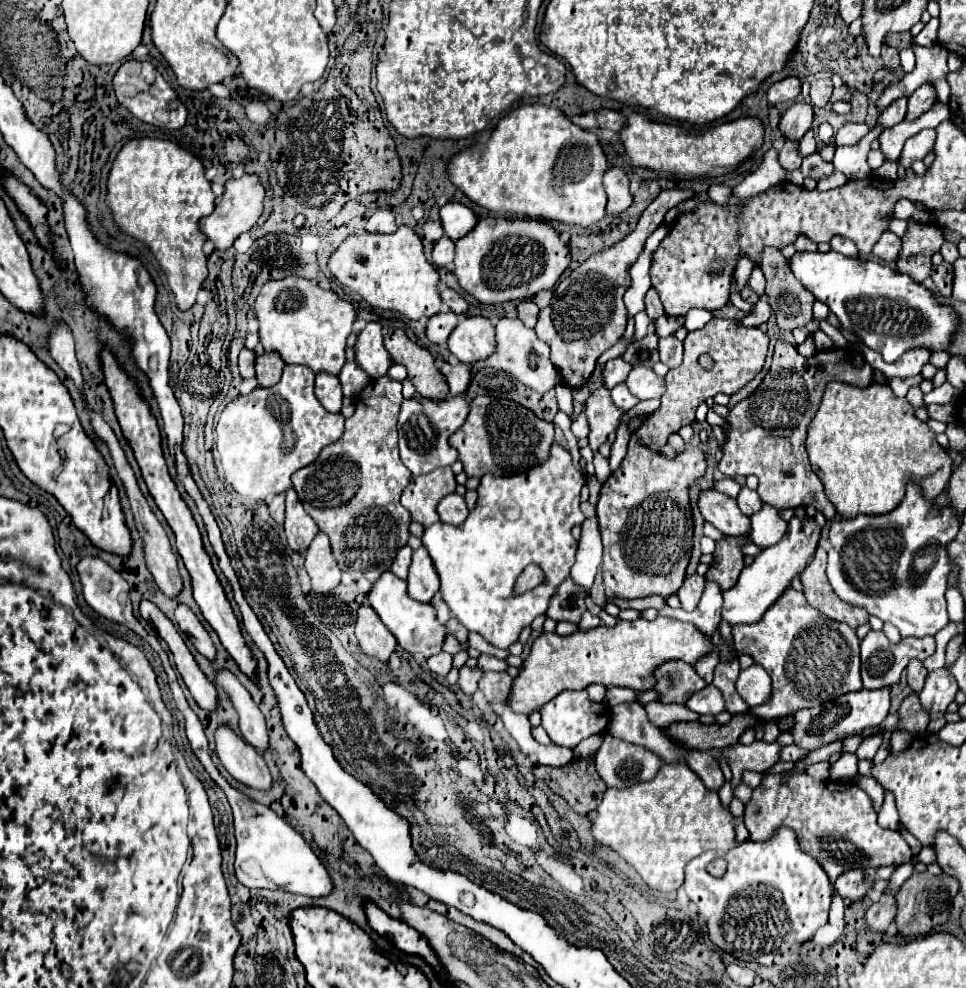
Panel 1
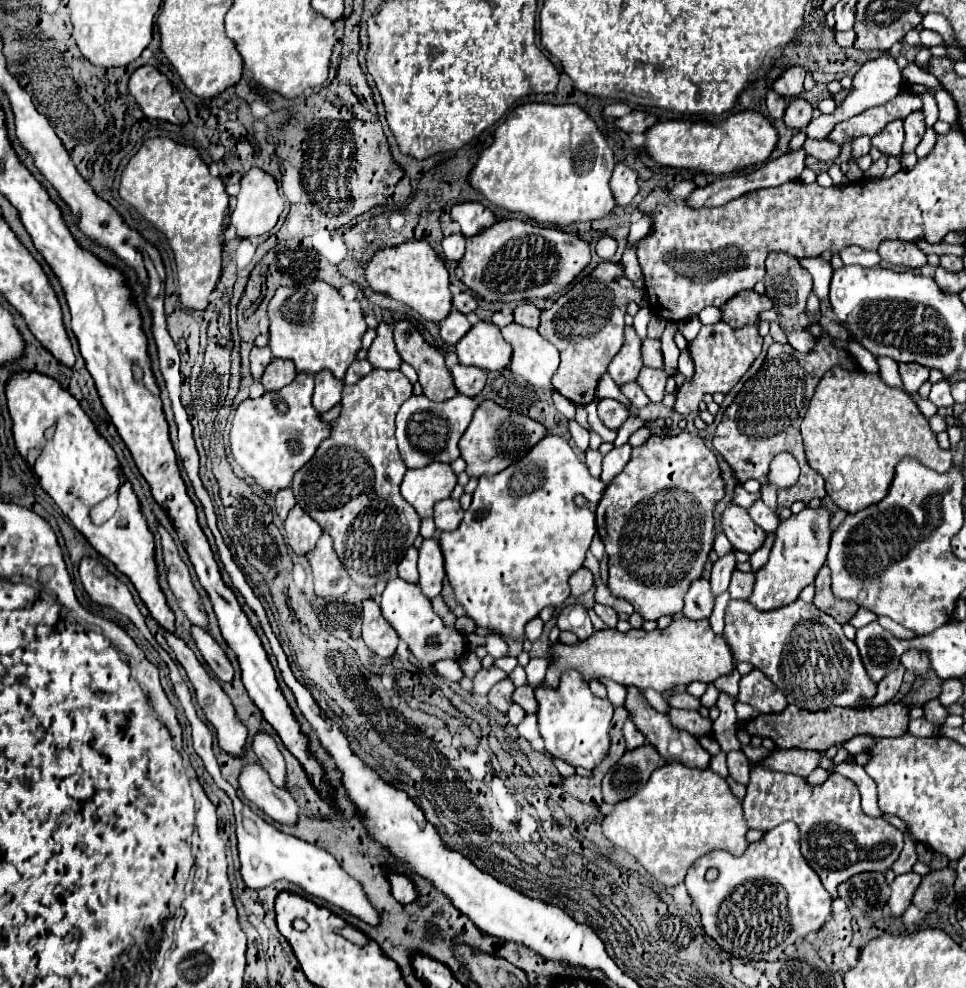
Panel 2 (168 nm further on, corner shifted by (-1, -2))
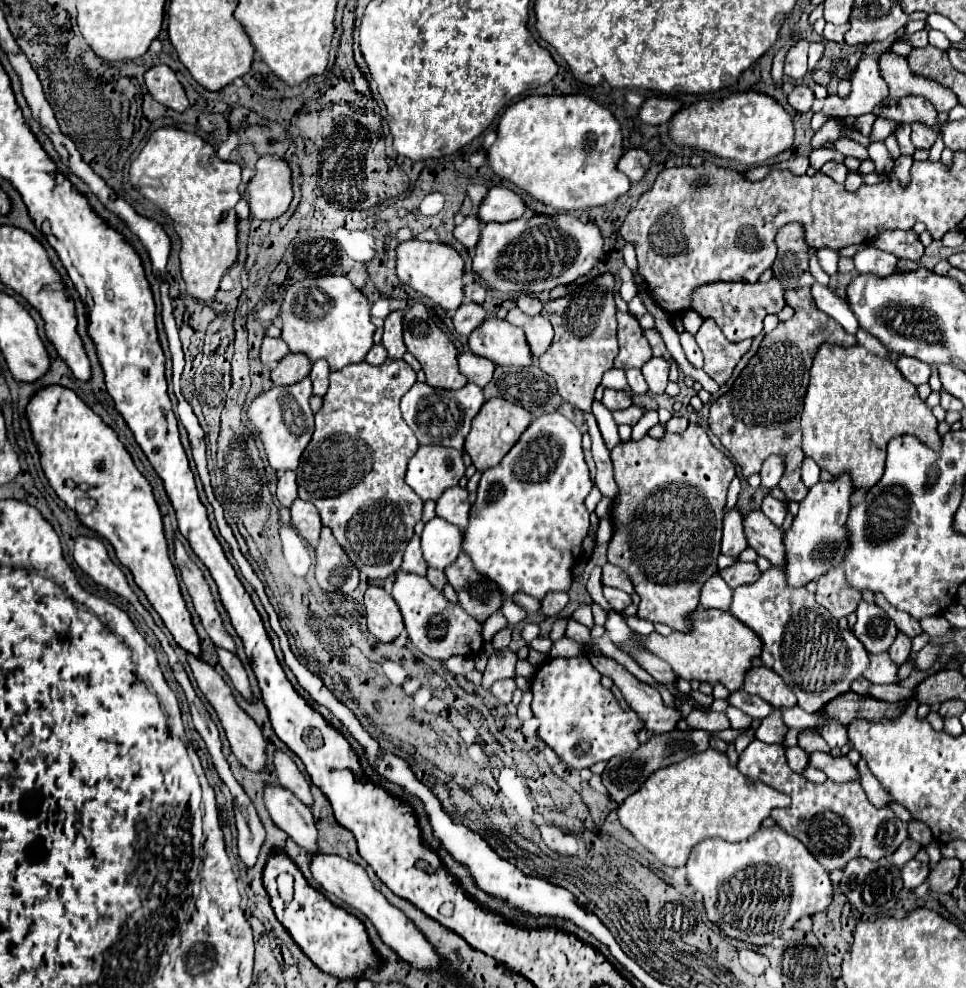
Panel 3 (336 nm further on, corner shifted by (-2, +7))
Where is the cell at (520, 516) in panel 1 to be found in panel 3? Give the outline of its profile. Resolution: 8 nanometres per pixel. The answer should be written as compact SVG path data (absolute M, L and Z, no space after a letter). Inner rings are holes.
M547 413L547 415L541 415L537 417L521 435L521 439L511 447L511 451L501 459L501 463L497 467L491 467L483 473L481 481L479 481L479 489L477 489L477 501L475 505L471 507L471 515L469 515L469 527L465 529L465 543L463 543L463 551L473 559L473 565L479 573L483 573L485 577L493 579L501 593L505 597L513 597L517 591L523 591L535 599L543 599L545 593L549 591L569 591L569 585L571 585L571 569L573 565L577 563L579 559L579 553L581 553L581 543L589 531L589 511L585 507L585 497L589 495L589 491L593 489L593 481L589 477L589 469L587 469L587 463L583 459L583 449L581 449L581 431L567 419L563 417L561 413Z

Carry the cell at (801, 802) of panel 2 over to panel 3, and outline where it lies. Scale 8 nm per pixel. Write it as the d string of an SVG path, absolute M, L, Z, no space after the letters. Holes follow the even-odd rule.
M753 739L745 749L745 761L741 753L737 767L745 777L761 779L765 785L791 797L791 807L773 809L771 817L781 829L803 841L811 855L827 871L843 869L855 857L867 857L871 861L883 859L891 855L909 835L907 825L897 819L889 807L877 809L869 803L859 781L835 783L827 779L825 783L817 785L791 771L785 759L783 745L767 745L759 739Z

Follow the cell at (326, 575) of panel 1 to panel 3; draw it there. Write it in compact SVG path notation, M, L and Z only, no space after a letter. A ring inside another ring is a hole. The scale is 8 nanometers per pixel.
M321 529L321 539L315 549L315 577L323 591L351 593L359 585L359 569L351 563L347 553L339 547L331 529Z

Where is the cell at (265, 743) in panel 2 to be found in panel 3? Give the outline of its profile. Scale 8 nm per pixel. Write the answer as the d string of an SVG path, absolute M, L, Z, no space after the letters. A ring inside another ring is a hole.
M281 751L275 753L275 769L277 769L277 775L281 779L281 785L285 789L289 789L291 793L295 793L295 797L301 803L305 803L307 807L311 807L313 795L311 795L311 787L309 787L307 779L297 769L297 765L285 753L281 753Z

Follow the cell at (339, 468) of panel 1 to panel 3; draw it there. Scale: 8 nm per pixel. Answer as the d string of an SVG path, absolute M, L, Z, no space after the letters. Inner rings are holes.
M387 359L379 367L373 367L373 365L363 361L363 363L357 363L357 365L349 365L349 367L341 369L341 371L337 371L337 373L331 373L331 377L329 377L329 391L323 397L321 409L315 413L315 433L313 433L313 439L307 445L307 449L303 451L301 463L299 463L297 471L295 471L297 473L297 483L299 483L299 497L309 501L309 503L313 503L319 509L323 526L331 527L333 535L341 535L341 547L345 549L345 553L349 553L349 559L359 567L359 571L363 575L367 575L369 579L379 579L379 581L387 579L389 575L393 575L401 567L403 551L405 551L409 539L413 537L415 523L421 519L421 513L423 513L423 501L415 495L415 491L403 479L405 469L407 469L407 461L415 455L415 451L419 447L419 441L415 439L415 433L411 431L411 427L407 427L407 423L403 423L403 417L401 417L401 411L399 411L399 399L403 397L403 393L407 389L413 387L413 383L415 383L415 371L403 359Z

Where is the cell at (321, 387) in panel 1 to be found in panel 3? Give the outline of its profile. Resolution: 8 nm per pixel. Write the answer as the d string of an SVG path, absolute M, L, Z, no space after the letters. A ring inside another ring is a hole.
M321 359L321 361L315 361L313 363L313 369L311 369L311 381L313 381L313 393L323 397L329 389L329 365Z

